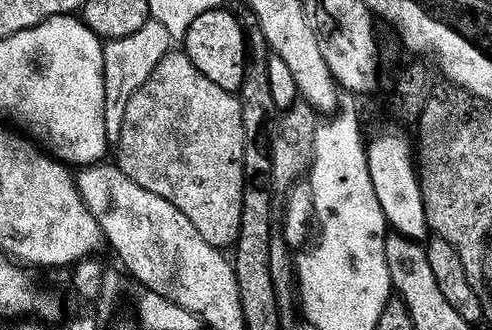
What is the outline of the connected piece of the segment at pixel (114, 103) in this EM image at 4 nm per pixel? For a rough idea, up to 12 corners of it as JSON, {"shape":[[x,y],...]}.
{"shape":[[151,18],[104,44],[104,121],[119,140],[126,102],[174,39]]}

